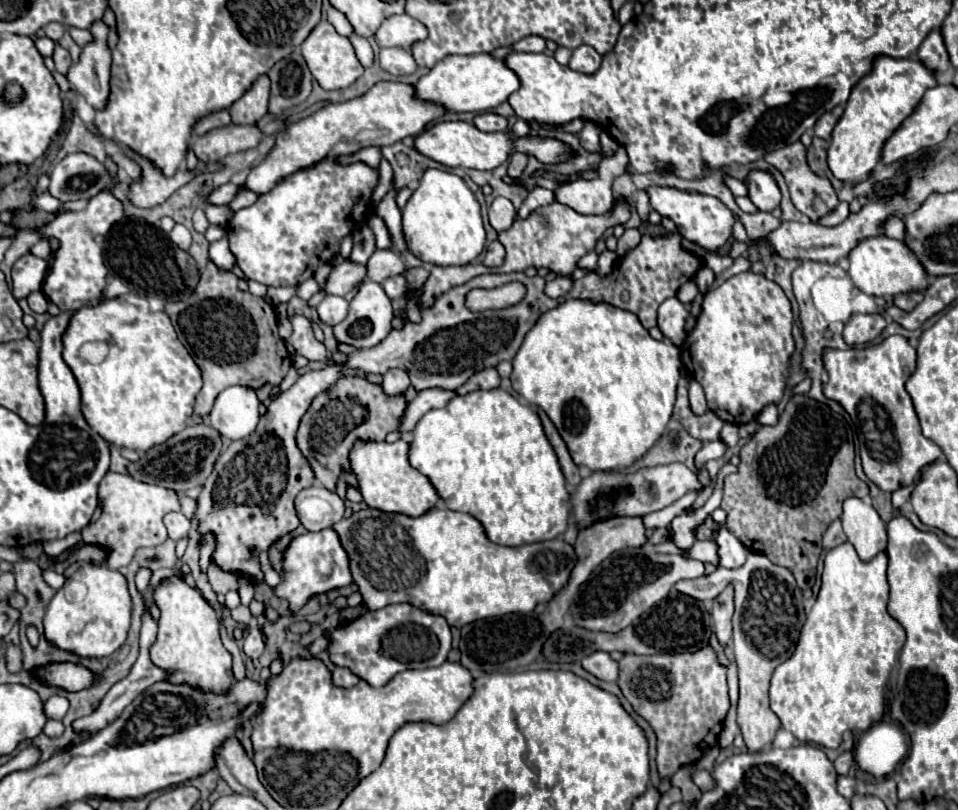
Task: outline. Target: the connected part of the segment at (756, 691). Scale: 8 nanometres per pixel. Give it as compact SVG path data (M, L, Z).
M750 552L742 568L738 568L740 582L736 588L736 612L732 618L734 636L732 648L738 664L740 698L738 698L738 726L750 752L760 752L772 744L780 730L778 716L768 706L768 684L774 668L788 660L796 648L804 614L802 614L802 592L796 586L790 570L772 564L764 554Z

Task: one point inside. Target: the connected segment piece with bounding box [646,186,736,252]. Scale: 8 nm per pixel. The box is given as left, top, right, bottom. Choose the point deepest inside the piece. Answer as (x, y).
(704, 220)

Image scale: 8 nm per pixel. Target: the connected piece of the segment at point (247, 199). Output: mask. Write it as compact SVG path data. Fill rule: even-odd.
M242 190L242 192L240 192L240 194L230 202L230 206L232 206L232 210L236 212L236 210L240 210L240 208L252 206L252 204L256 202L256 198L258 198L256 192L252 192L252 190Z

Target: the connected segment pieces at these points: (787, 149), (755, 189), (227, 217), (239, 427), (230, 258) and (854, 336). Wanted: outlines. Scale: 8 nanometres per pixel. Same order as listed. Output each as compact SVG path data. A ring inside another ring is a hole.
M794 142L792 146L784 146L784 150L776 150L772 154L766 154L764 158L770 166L774 166L776 170L782 172L786 184L788 184L788 192L790 192L790 198L792 198L792 204L802 212L806 214L812 222L816 222L816 218L822 218L824 214L832 212L836 206L838 206L838 198L836 198L836 192L830 184L828 178L822 178L822 176L816 176L808 162L806 162L806 146L802 142Z
M752 172L746 180L746 186L750 188L750 200L758 210L772 212L780 206L780 190L768 172Z
M206 204L206 218L212 226L228 226L228 222L232 220L234 212L228 206L218 206L218 204Z
M230 386L216 396L210 412L210 426L230 440L246 438L260 420L258 406L260 400L252 388Z
M222 236L218 242L210 244L210 260L216 262L216 266L220 266L222 270L232 270L232 266L236 264L234 254L228 248L228 238Z
M880 312L872 314L852 314L844 324L844 342L848 346L862 346L872 342L886 328L886 320Z

